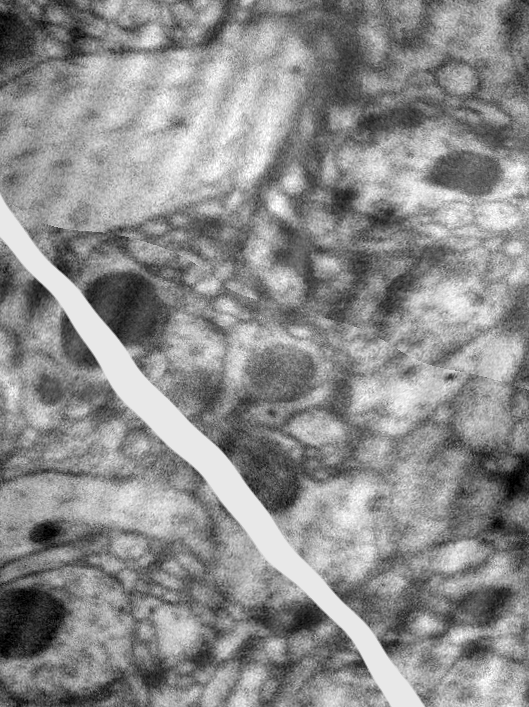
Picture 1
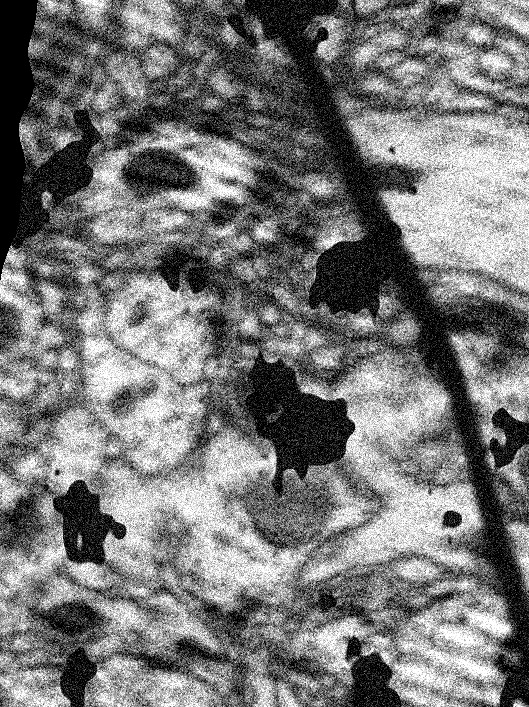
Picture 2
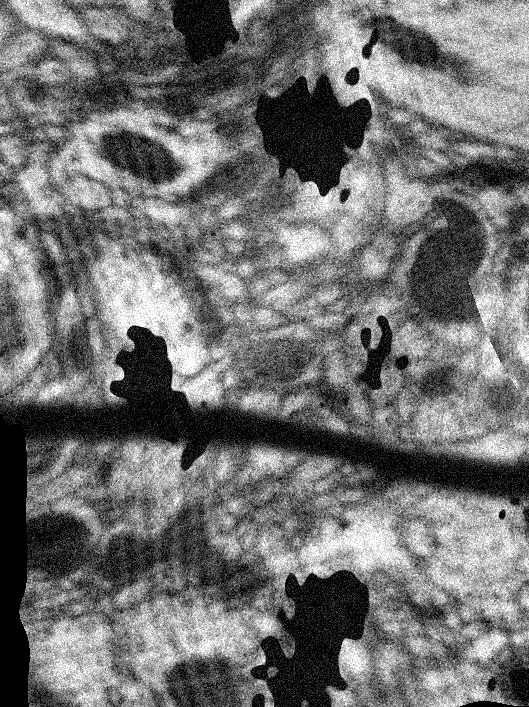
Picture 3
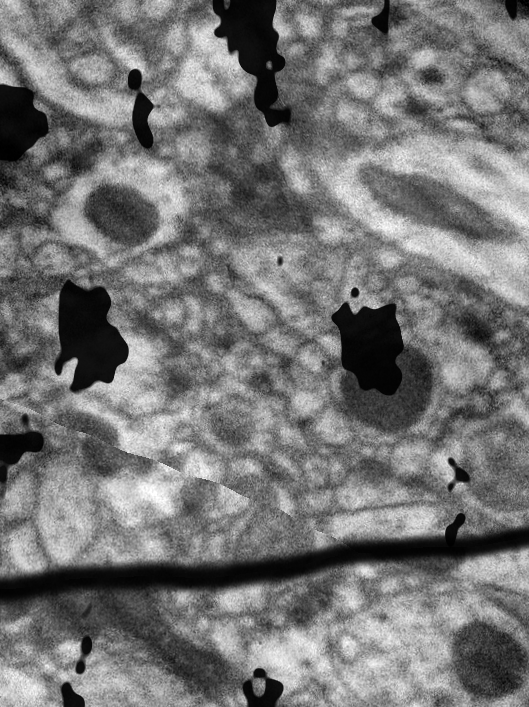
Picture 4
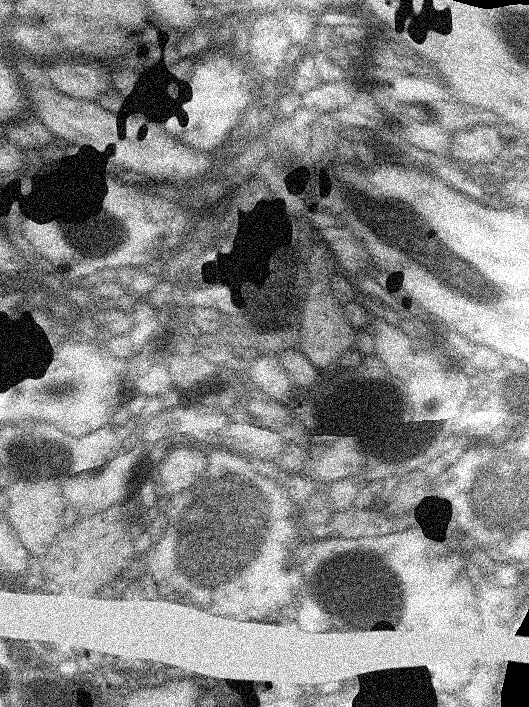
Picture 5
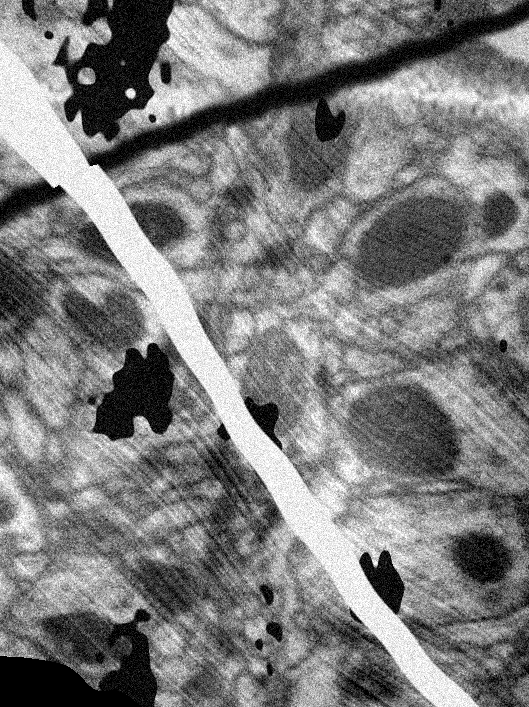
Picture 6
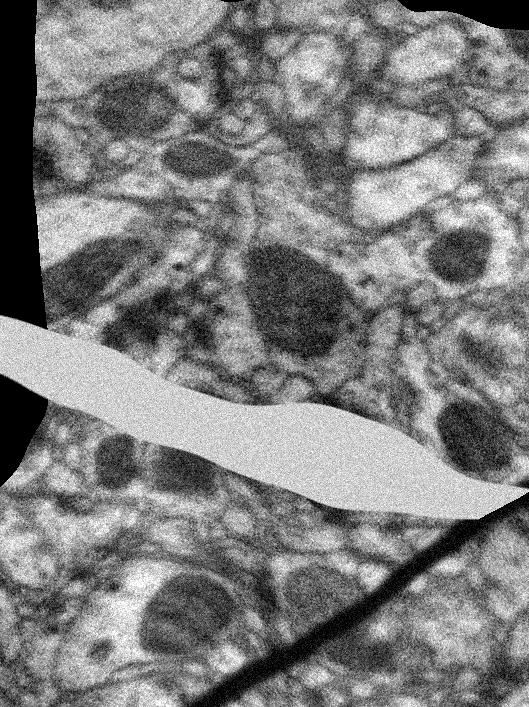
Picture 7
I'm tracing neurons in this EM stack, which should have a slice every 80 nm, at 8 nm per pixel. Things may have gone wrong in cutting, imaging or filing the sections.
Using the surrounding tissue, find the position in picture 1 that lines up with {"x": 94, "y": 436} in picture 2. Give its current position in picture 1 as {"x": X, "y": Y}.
{"x": 465, "y": 410}

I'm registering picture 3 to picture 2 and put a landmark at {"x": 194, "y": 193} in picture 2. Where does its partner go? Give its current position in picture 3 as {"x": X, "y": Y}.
{"x": 163, "y": 177}

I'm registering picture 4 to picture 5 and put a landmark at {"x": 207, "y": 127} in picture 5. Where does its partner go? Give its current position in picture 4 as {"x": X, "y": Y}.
{"x": 212, "y": 92}

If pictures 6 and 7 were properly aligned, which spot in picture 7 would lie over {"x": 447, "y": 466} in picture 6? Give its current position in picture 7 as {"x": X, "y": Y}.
{"x": 144, "y": 648}

